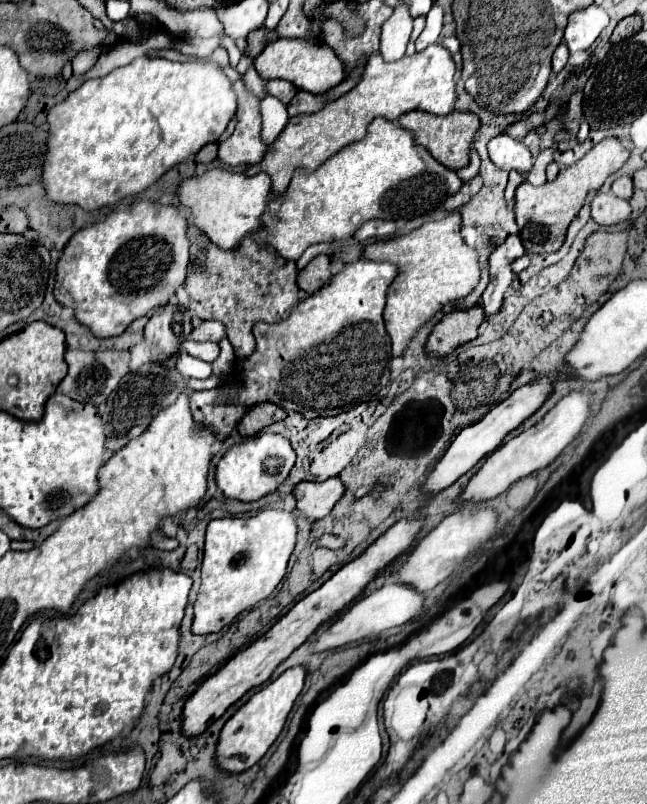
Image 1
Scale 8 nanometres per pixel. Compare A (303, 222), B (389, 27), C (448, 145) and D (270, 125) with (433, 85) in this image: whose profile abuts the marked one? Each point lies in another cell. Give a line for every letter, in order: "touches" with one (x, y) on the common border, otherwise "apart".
A: touches (334, 154)
B: touches (389, 61)
C: touches (425, 111)
D: touches (281, 131)

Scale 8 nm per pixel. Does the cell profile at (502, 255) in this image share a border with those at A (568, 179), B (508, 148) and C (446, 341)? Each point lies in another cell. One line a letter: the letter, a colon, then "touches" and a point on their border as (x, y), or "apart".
A: touches (521, 243)
B: apart
C: touches (483, 310)

